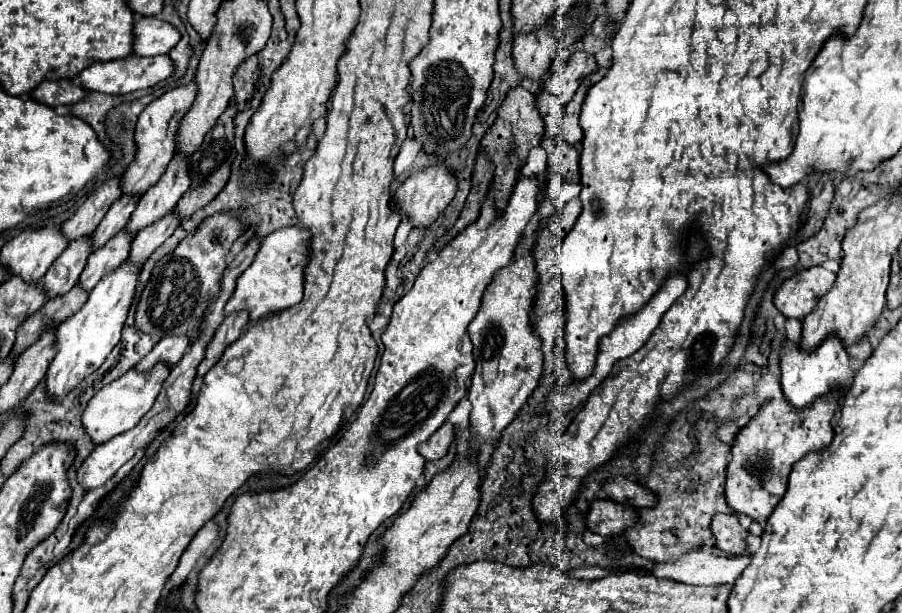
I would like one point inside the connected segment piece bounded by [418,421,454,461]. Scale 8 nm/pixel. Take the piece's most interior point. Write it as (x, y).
(436, 447)

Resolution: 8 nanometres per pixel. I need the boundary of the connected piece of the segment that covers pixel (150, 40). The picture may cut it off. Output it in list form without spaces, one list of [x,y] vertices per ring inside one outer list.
[[[134,17],[134,55],[152,57],[168,53],[178,41],[180,33],[166,21],[158,17]]]

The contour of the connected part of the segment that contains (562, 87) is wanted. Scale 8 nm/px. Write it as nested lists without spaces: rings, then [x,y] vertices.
[[[576,51],[568,59],[566,67],[560,73],[554,73],[544,83],[544,87],[546,87],[546,91],[554,93],[562,103],[568,103],[574,97],[576,89],[580,87],[580,81],[584,81],[584,77],[588,77],[590,73],[594,73],[596,67],[598,65],[596,65],[594,55],[590,55],[586,51]]]

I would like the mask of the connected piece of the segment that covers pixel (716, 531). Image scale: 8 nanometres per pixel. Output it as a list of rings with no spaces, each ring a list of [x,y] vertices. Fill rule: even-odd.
[[[716,515],[712,519],[712,535],[716,539],[716,547],[728,555],[742,555],[746,551],[748,529],[744,529],[738,521],[738,515]]]

